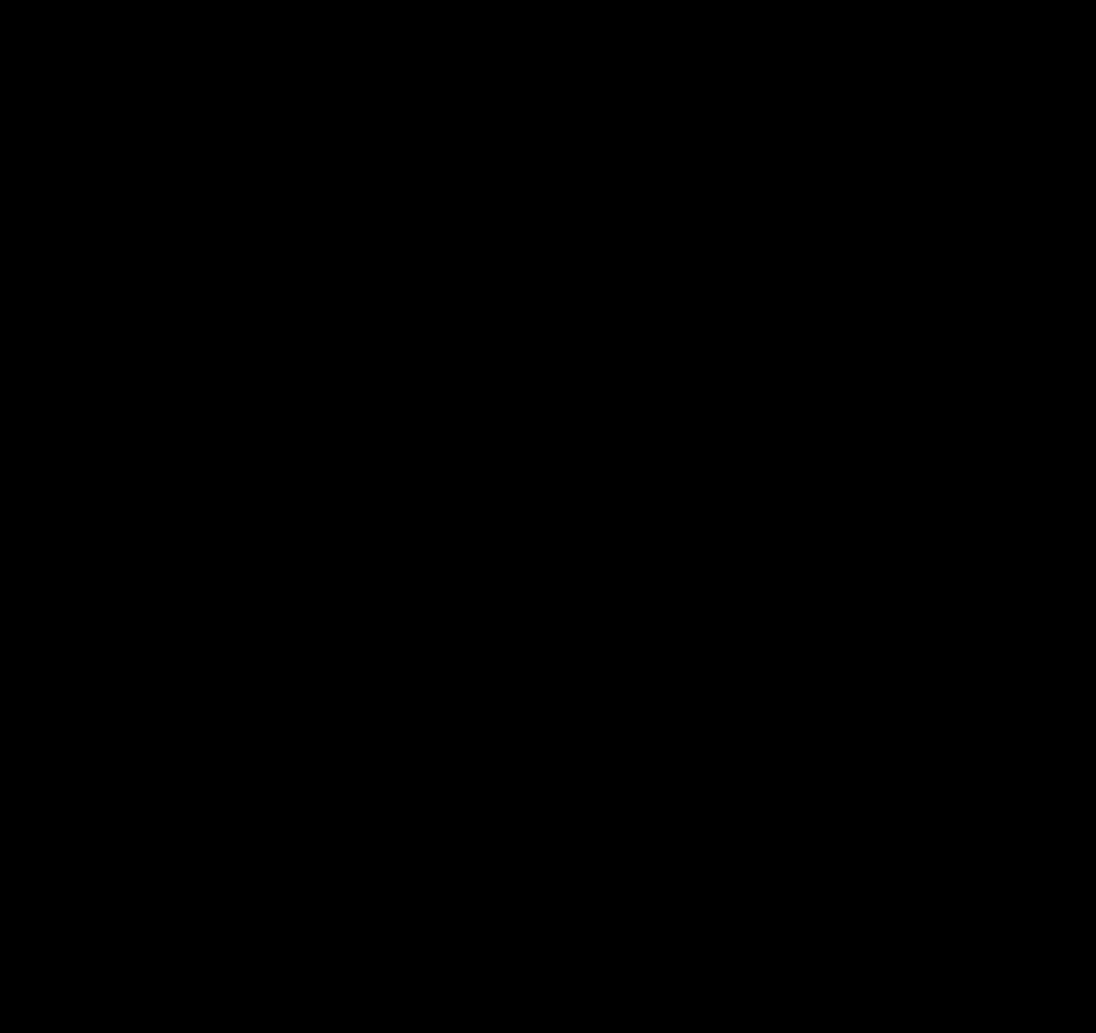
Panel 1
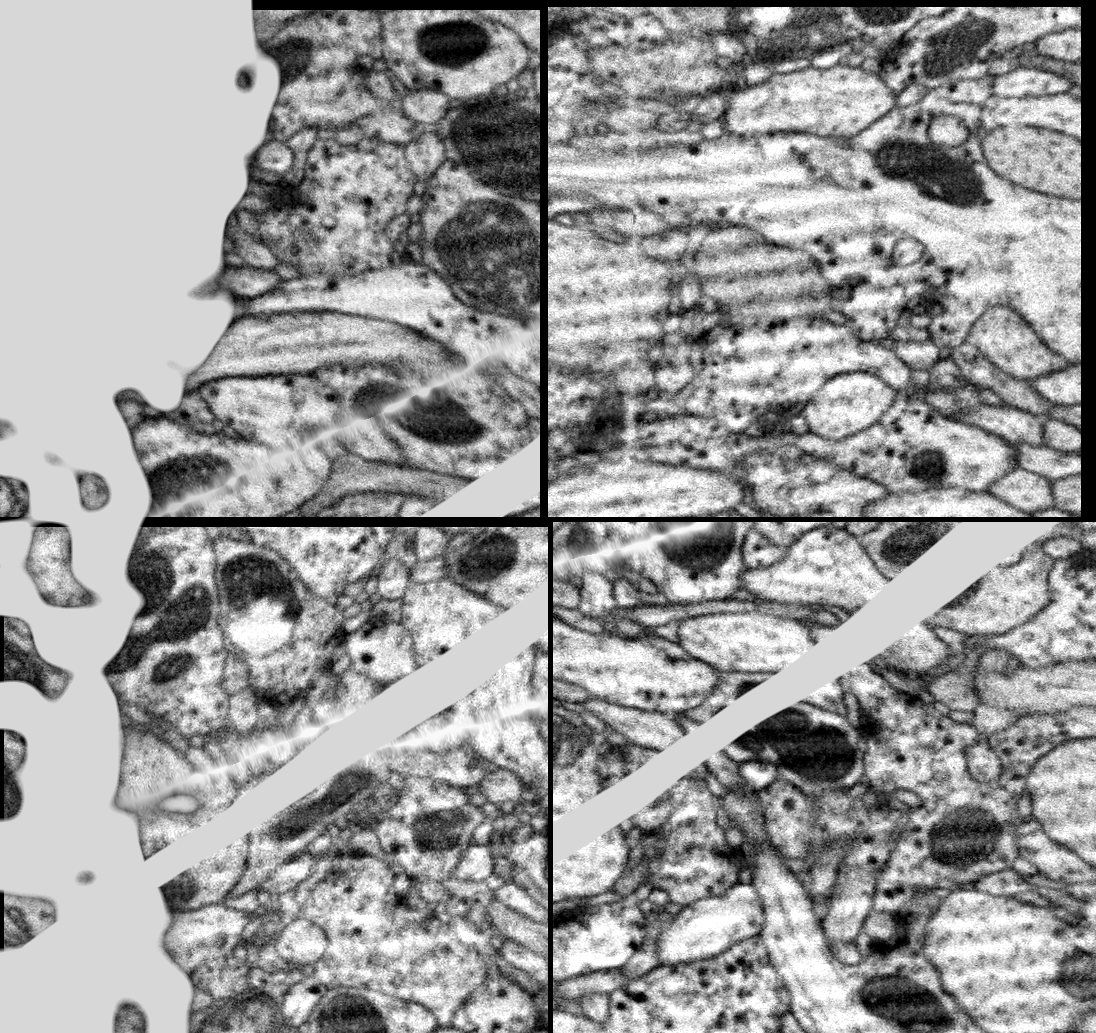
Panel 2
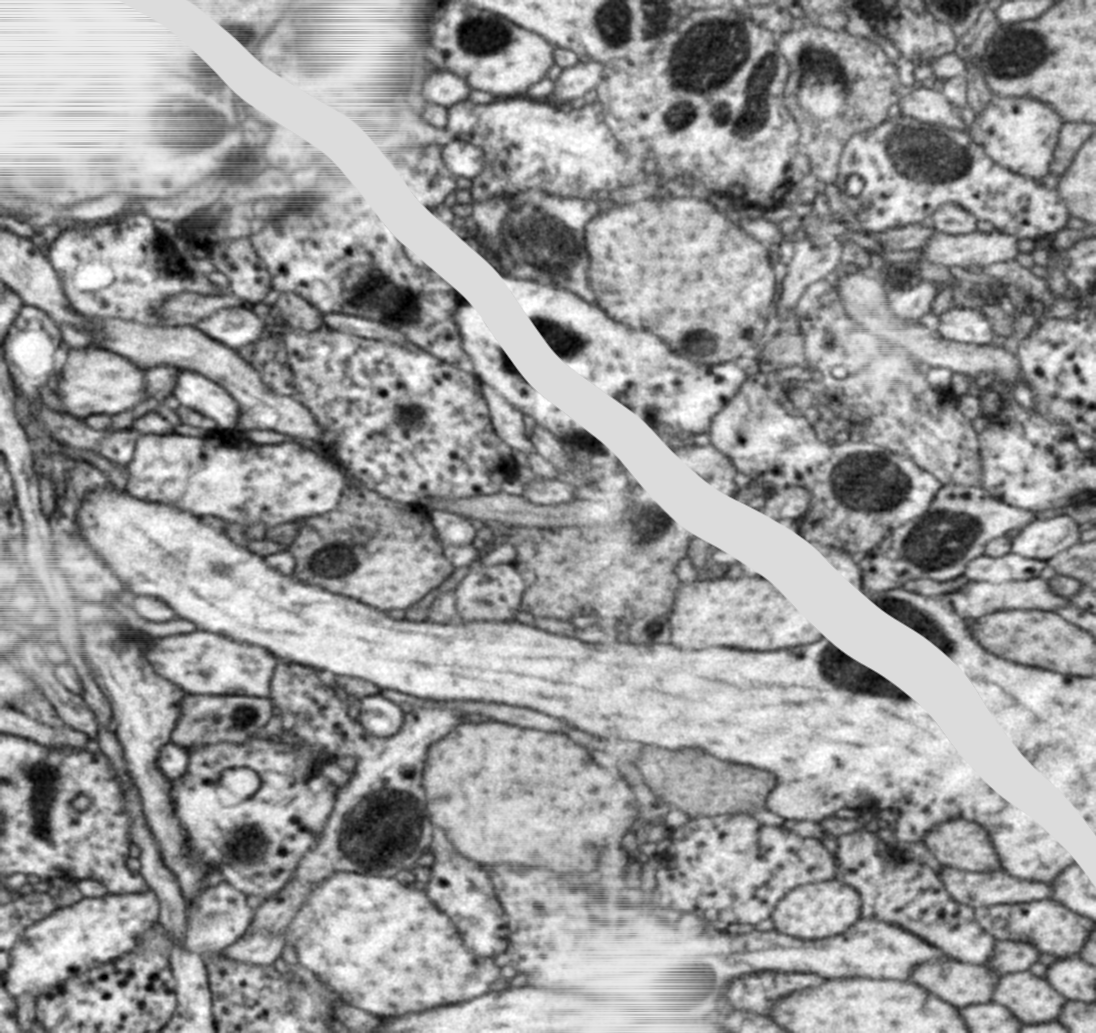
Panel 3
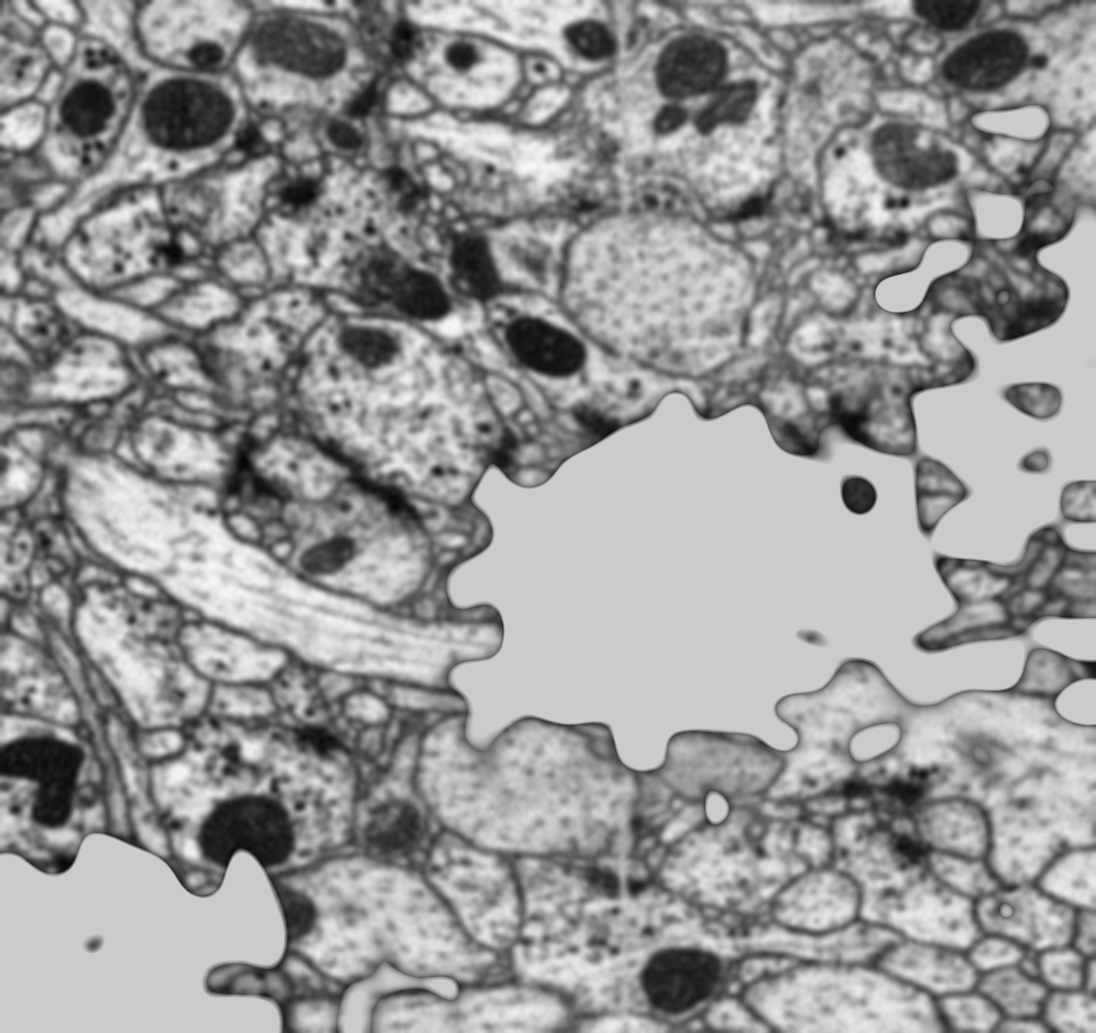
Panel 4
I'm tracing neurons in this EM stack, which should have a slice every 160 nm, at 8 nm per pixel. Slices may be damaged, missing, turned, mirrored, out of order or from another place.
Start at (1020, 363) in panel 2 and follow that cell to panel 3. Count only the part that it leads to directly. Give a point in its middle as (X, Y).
(961, 844)

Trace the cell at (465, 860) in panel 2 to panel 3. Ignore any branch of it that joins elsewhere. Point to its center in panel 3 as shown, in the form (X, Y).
(970, 326)

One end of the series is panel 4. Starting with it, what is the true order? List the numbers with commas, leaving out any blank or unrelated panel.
4, 3, 2

